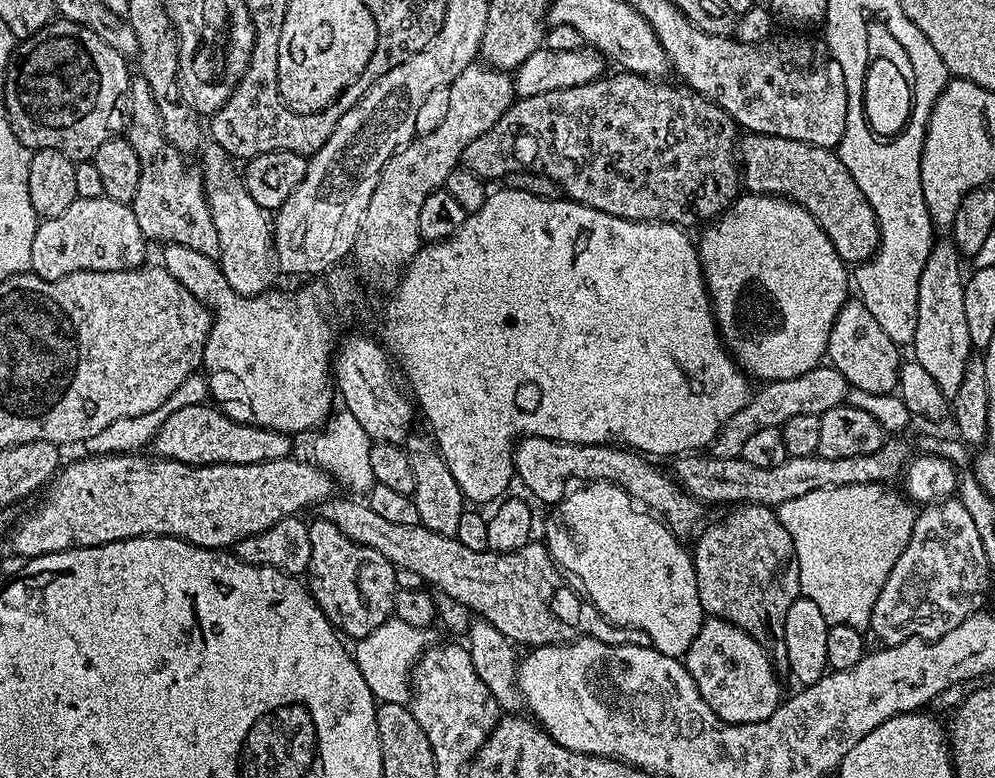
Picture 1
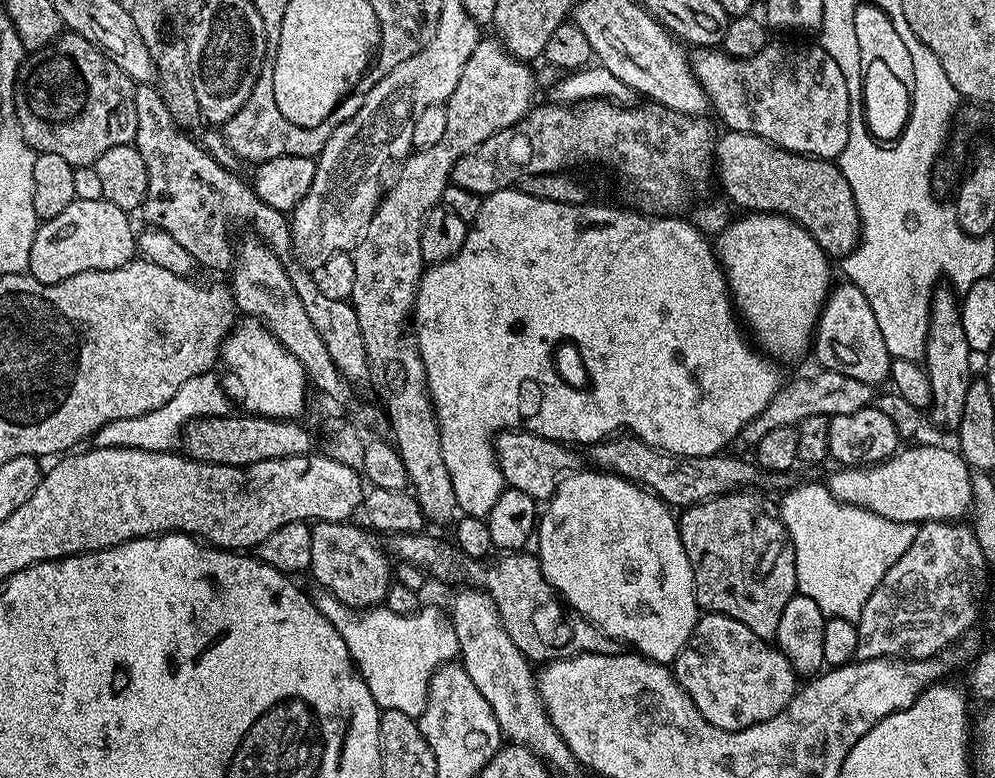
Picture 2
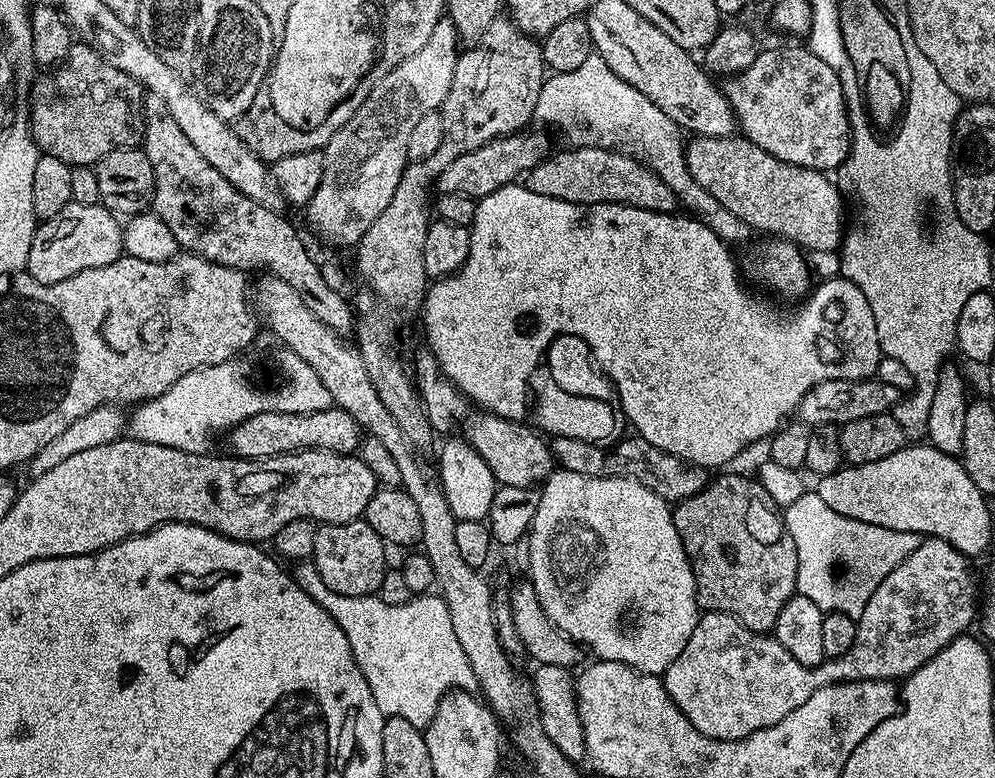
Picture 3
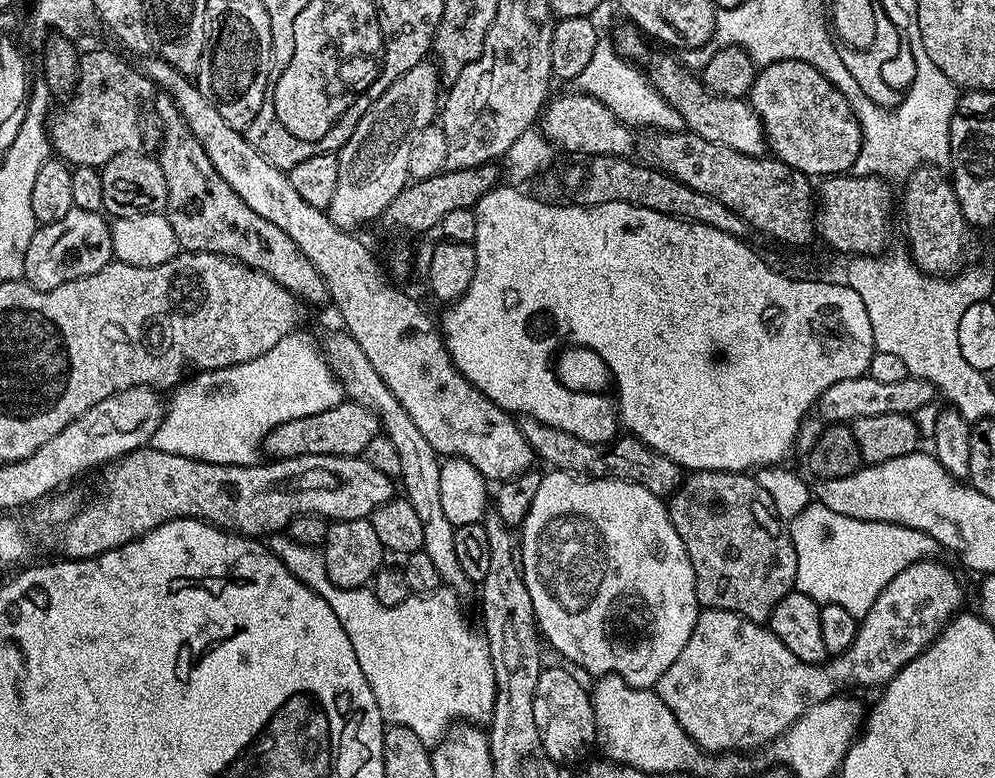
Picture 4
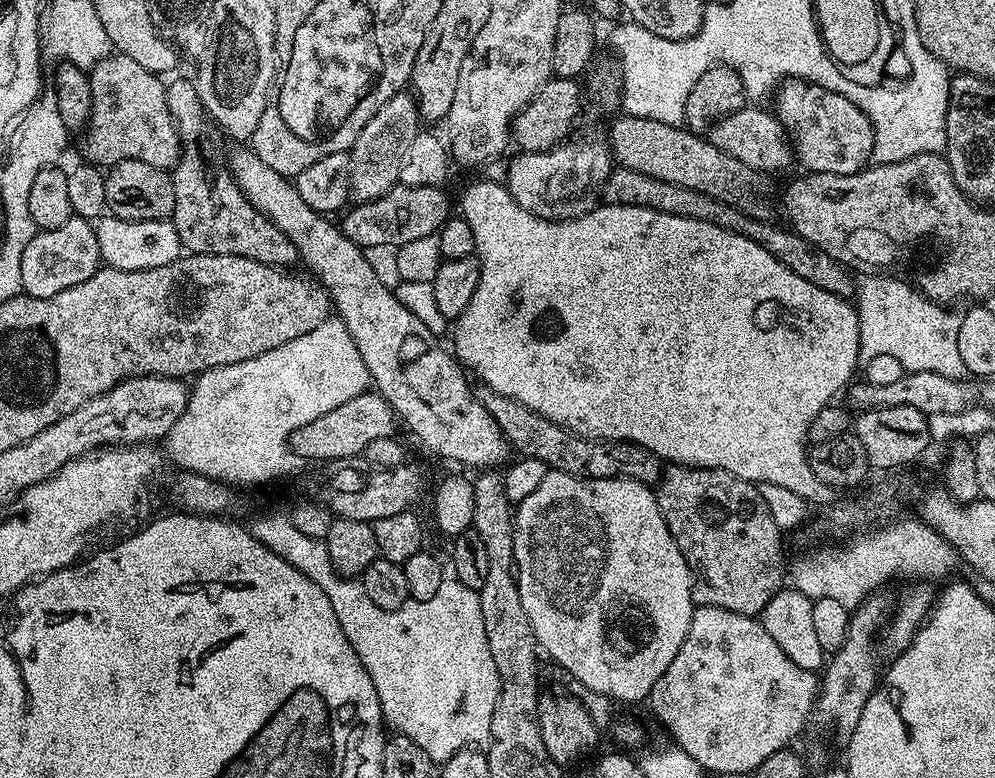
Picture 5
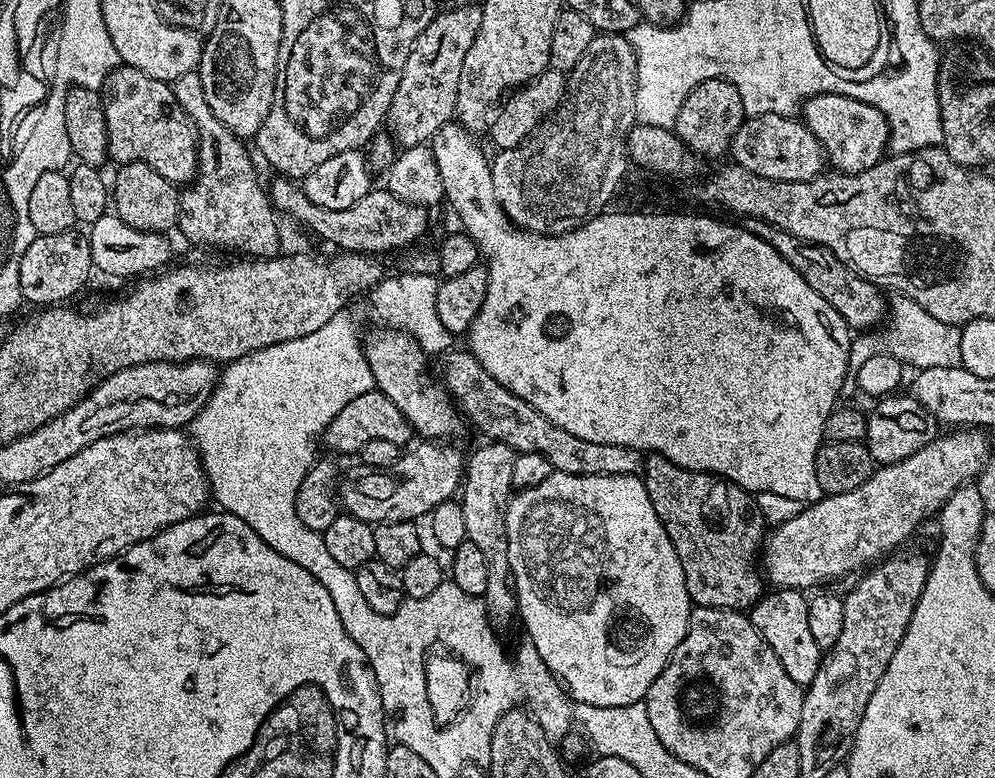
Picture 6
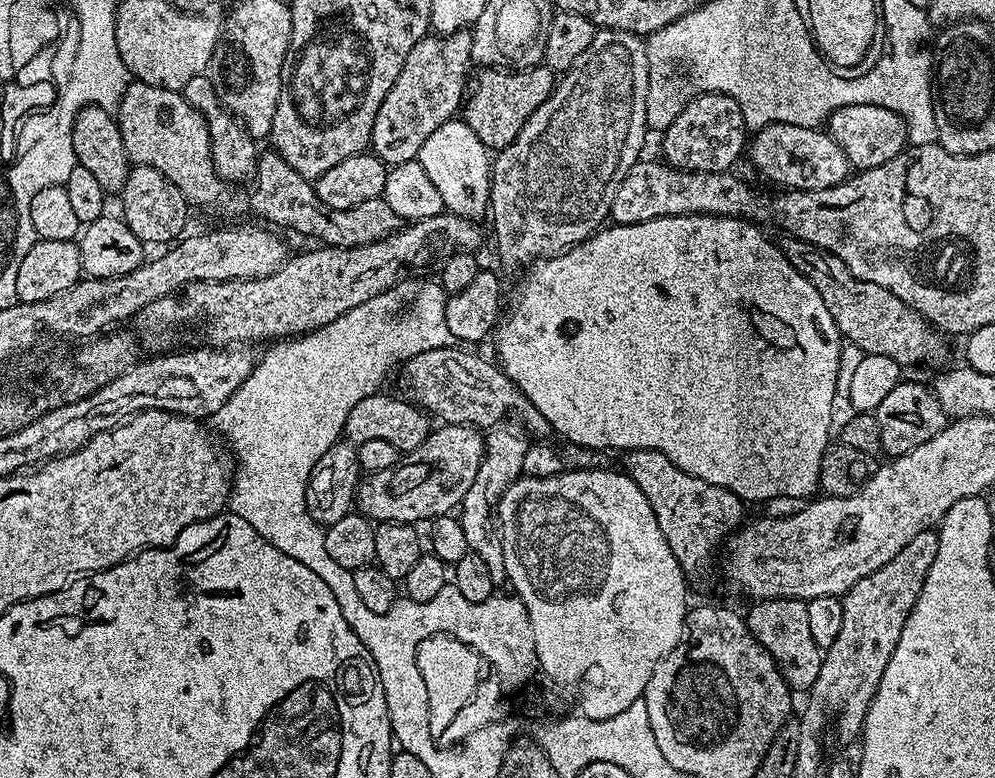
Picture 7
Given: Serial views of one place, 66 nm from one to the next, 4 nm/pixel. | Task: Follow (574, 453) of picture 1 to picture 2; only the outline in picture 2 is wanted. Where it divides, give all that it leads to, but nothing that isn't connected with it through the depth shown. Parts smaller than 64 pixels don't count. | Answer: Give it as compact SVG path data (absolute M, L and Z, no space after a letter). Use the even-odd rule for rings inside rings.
M505 430L497 435L494 443L496 461L504 475L505 485L522 490L522 494L530 494L530 498L538 502L551 500L562 477L577 467L576 456L572 453L575 451L571 447L558 440L547 440L533 432Z

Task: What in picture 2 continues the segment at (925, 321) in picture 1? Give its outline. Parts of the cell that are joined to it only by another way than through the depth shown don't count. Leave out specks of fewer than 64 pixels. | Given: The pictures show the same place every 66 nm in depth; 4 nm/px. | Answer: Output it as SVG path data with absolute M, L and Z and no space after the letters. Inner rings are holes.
M944 286L937 287L930 302L930 326L922 367L928 373L932 395L932 402L926 409L926 415L940 428L954 430L962 422L966 390L970 390L970 382L974 379L971 358L973 359L966 342L966 333L960 325L960 300L957 293Z

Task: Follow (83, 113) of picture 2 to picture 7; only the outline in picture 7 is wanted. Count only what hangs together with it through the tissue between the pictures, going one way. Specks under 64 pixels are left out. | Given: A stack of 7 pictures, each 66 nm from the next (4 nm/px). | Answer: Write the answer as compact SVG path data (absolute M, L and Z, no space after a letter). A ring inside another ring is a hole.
M139 82L129 83L114 115L122 134L122 146L126 148L126 154L133 165L154 166L154 170L166 174L166 178L170 178L170 182L174 182L174 186L182 190L189 205L196 207L197 204L200 208L228 208L235 202L233 185L221 180L214 170L206 122L200 112L187 104L180 92Z

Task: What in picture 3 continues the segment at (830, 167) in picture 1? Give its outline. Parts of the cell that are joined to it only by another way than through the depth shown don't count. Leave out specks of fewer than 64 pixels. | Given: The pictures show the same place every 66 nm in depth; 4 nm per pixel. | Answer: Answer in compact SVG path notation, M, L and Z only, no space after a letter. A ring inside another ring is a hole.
M740 134L702 136L689 141L684 161L694 182L714 194L716 201L730 210L734 218L742 218L749 229L757 228L771 237L790 240L809 253L835 253L841 247L846 235L844 200L829 173L782 162L782 158L766 154L762 146Z

